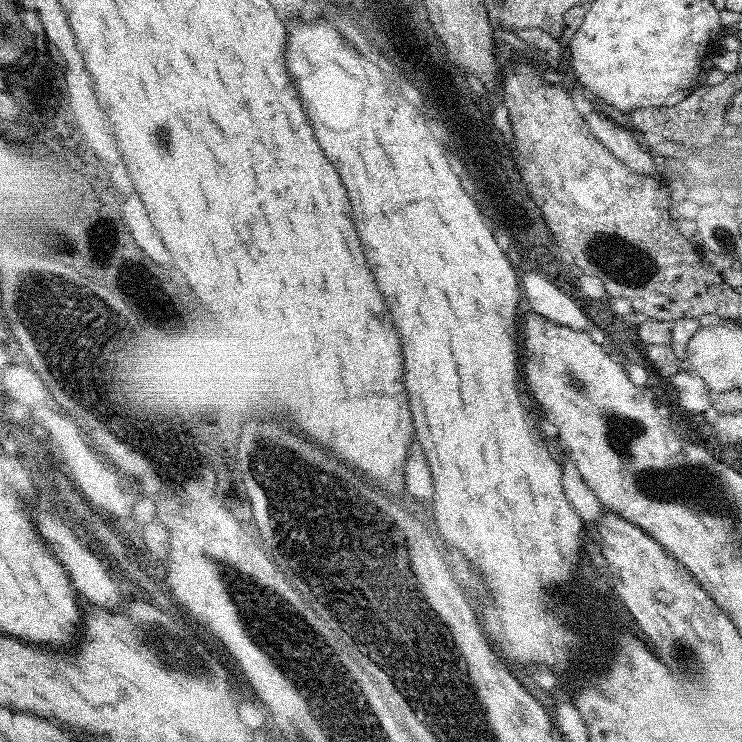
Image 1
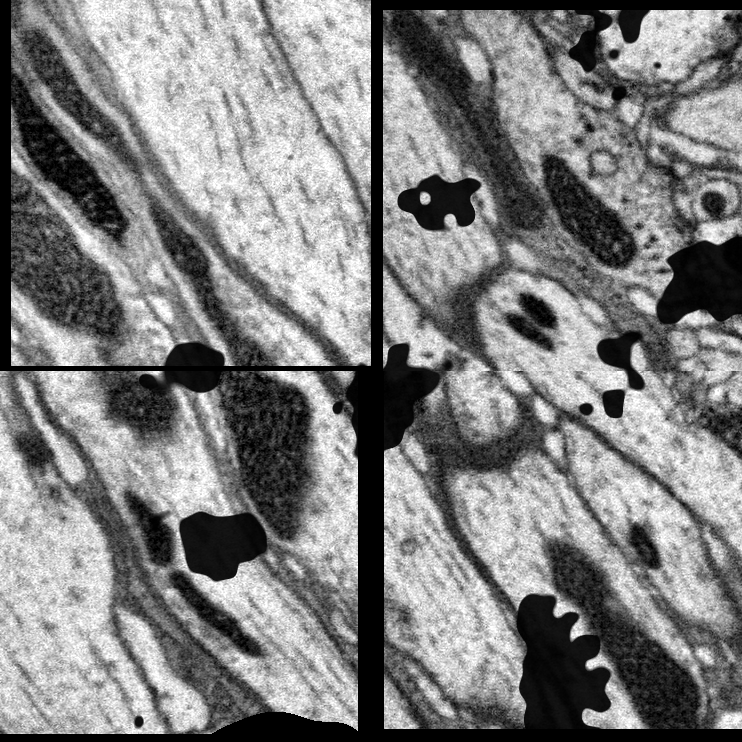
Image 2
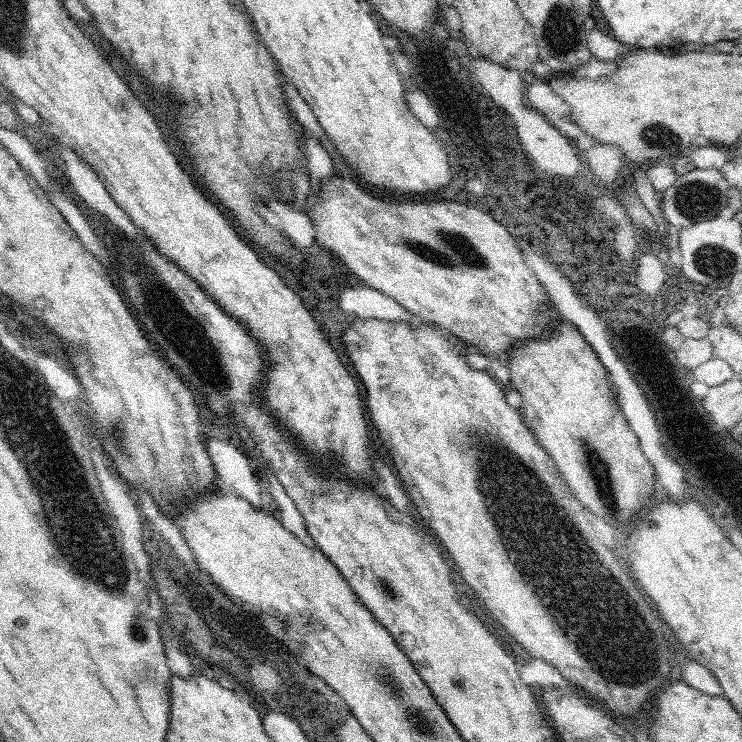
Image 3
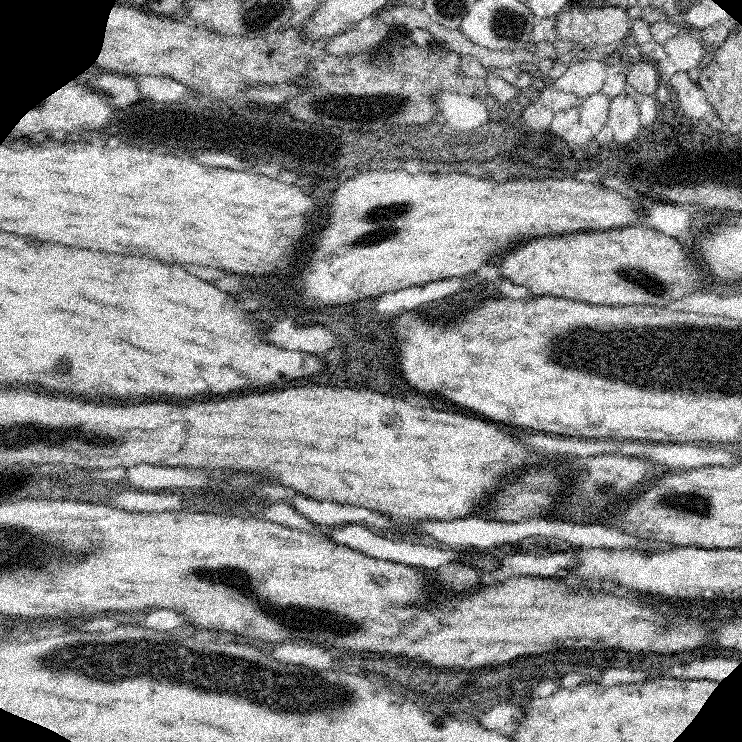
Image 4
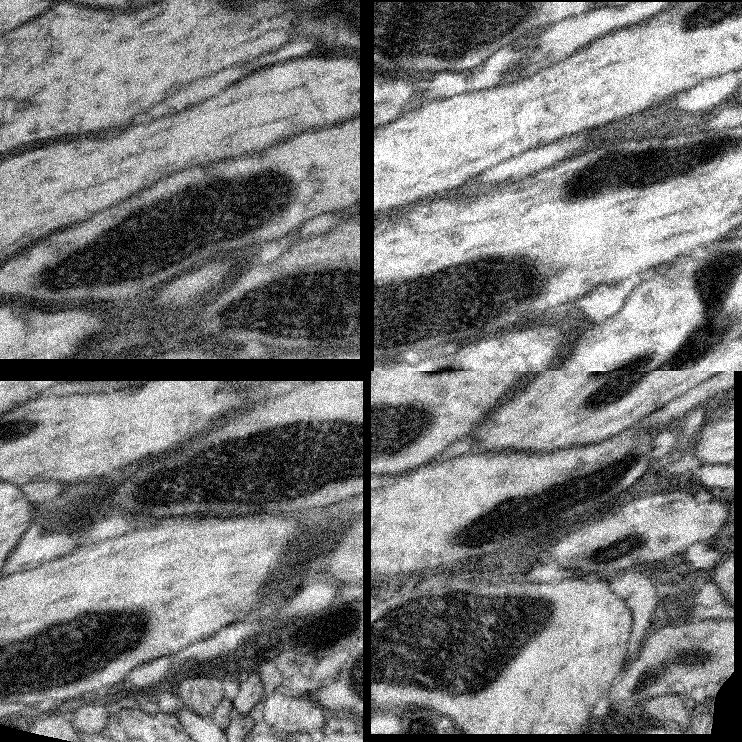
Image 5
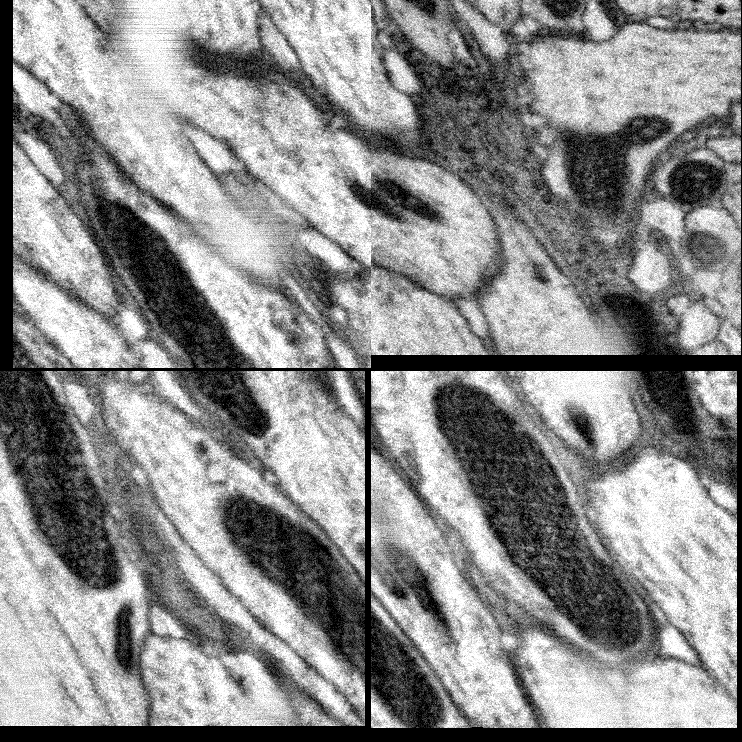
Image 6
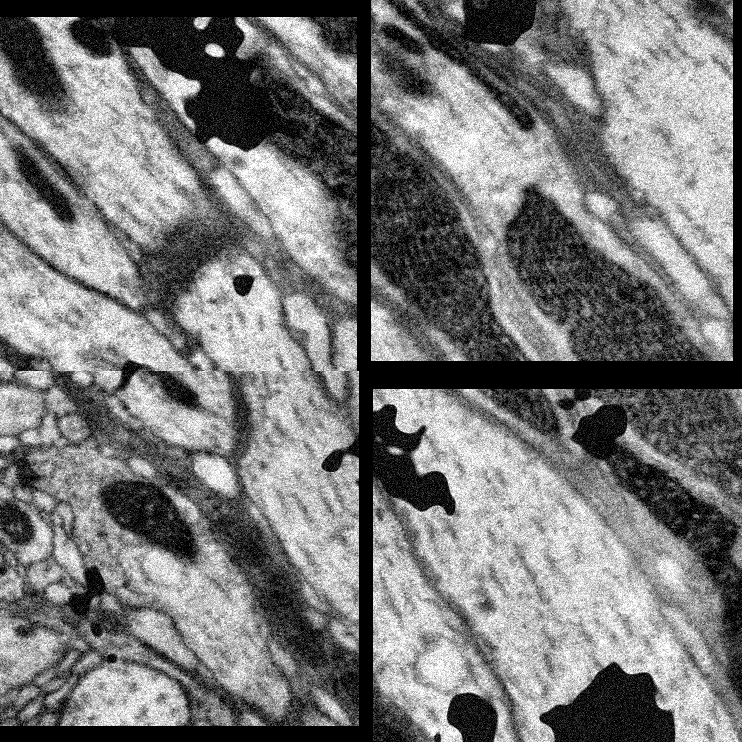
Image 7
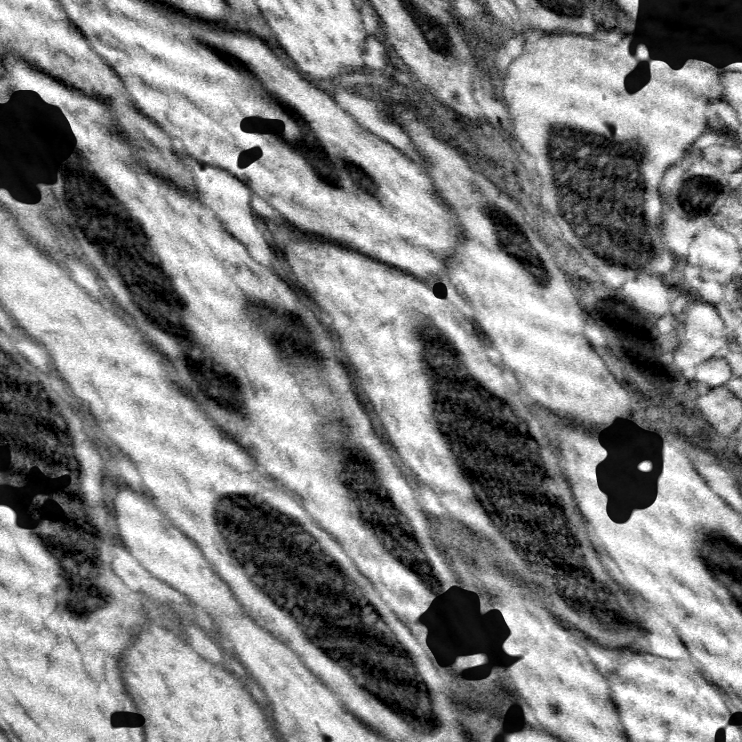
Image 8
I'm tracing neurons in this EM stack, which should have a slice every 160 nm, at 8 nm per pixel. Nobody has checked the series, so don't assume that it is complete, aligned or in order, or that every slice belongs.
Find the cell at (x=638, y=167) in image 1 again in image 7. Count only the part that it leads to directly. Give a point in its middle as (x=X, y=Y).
(x=155, y=629)

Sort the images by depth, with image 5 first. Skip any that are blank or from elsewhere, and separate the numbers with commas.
5, 8, 6, 3, 4, 2, 7, 1

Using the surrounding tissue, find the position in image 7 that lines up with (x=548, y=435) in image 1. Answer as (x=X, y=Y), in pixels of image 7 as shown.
(x=174, y=344)

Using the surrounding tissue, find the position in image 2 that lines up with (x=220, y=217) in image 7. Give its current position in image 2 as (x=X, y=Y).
(x=500, y=542)

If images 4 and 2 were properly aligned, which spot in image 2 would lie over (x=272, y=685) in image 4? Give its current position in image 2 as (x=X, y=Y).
(x=54, y=490)

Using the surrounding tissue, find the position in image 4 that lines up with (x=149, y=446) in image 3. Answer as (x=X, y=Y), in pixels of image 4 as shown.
(x=285, y=589)

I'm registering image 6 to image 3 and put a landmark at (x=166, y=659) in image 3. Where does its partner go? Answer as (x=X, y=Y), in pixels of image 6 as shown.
(x=160, y=642)

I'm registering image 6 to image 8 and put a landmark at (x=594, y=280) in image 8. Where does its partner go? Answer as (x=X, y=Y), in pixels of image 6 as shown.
(x=592, y=263)

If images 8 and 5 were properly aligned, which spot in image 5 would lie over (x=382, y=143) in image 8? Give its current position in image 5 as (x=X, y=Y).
(x=573, y=452)

